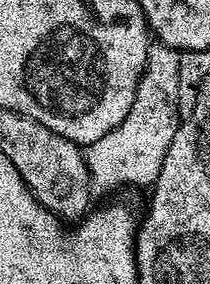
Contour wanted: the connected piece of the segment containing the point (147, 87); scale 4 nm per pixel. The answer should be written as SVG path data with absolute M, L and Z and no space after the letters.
M151 43L146 55L146 69L138 83L132 110L128 110L128 118L124 118L116 130L108 130L104 138L96 138L96 142L85 145L90 187L95 193L114 192L125 184L153 185L180 123L178 95L182 92L181 59L183 57L177 48Z

